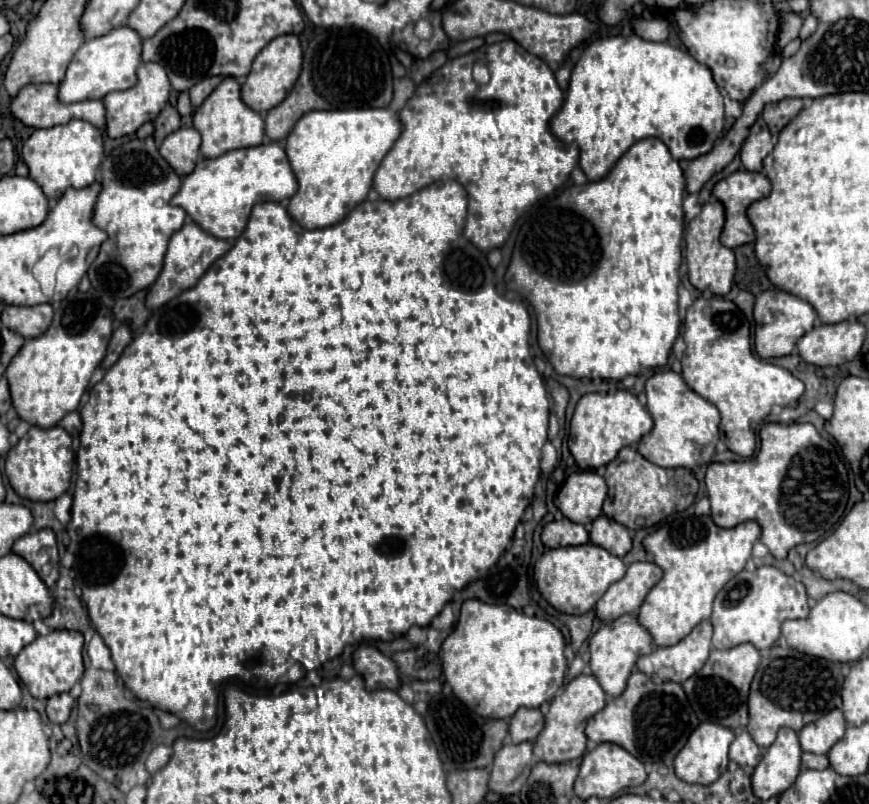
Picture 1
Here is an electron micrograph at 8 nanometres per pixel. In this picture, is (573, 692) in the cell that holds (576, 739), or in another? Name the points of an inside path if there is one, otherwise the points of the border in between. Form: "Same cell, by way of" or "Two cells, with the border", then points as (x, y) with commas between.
Same cell, by way of (573, 716)

